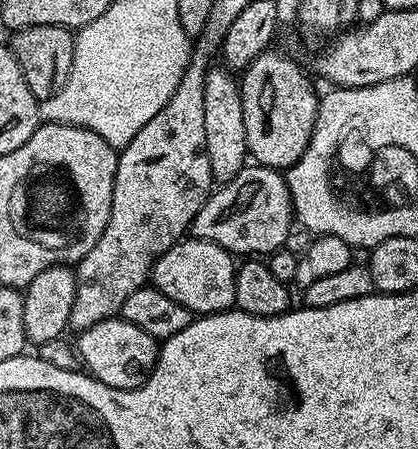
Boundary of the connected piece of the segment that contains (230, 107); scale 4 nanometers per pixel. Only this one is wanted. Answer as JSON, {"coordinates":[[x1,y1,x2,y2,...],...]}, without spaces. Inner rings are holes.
{"coordinates":[[210,67,203,86,203,134,214,181,224,182,235,178,235,174,246,167,249,147,247,130,243,130,243,102,238,77,228,67,217,67]]}

